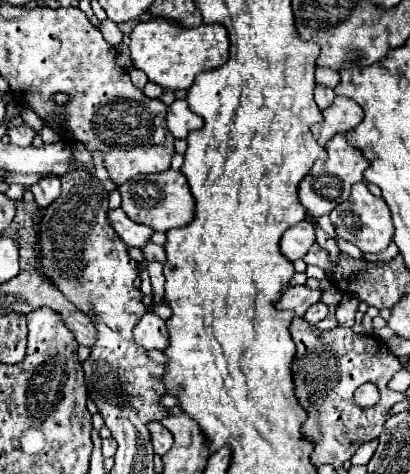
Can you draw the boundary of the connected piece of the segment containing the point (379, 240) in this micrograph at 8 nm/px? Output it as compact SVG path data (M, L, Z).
M359 182L357 186L353 186L349 202L341 202L341 206L335 206L329 216L331 216L331 222L335 224L337 236L355 244L363 254L367 254L367 252L377 254L377 252L385 250L393 240L393 224L391 224L389 208L385 206L383 198L373 196L367 190L365 182Z

